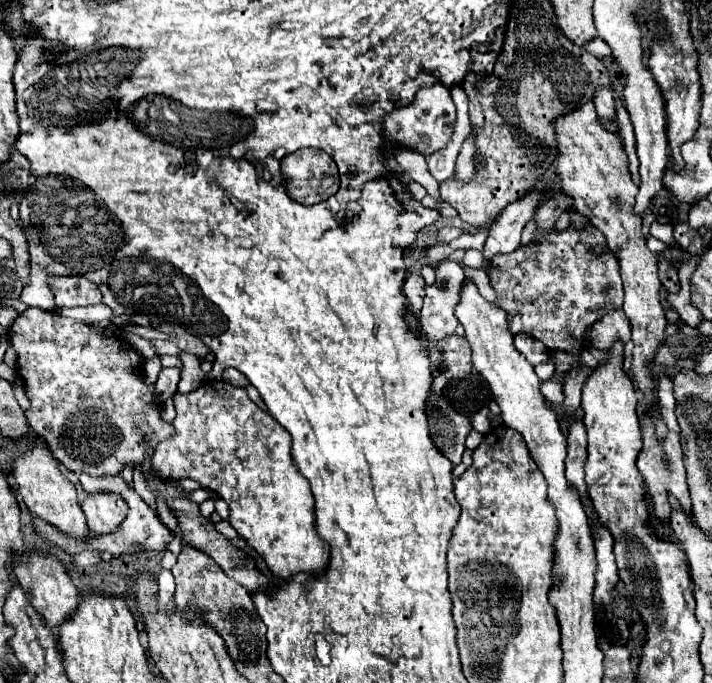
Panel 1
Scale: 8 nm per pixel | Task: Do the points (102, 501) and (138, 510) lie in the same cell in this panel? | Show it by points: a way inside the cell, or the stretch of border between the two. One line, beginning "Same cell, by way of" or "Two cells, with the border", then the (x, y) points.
Two cells, with the border (87, 493), (97, 493), (98, 491), (118, 492), (128, 504), (126, 518), (119, 524), (117, 530), (103, 535), (91, 534)

